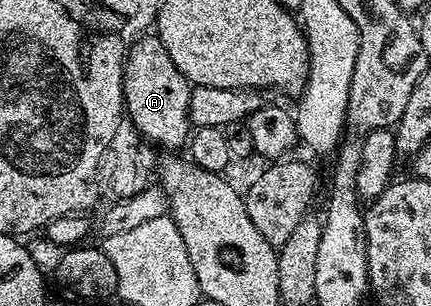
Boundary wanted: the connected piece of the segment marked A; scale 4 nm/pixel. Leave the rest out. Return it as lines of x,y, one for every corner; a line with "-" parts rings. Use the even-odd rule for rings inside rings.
155,34
140,36
129,45
123,74
125,112
135,128
137,136
149,139
161,148
186,147
191,135
189,122
189,94
191,85
187,77
171,62
167,46

